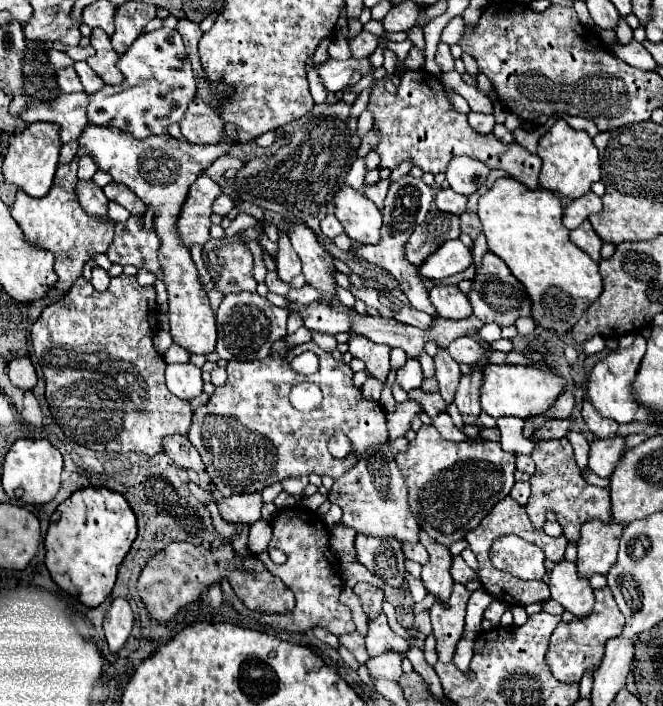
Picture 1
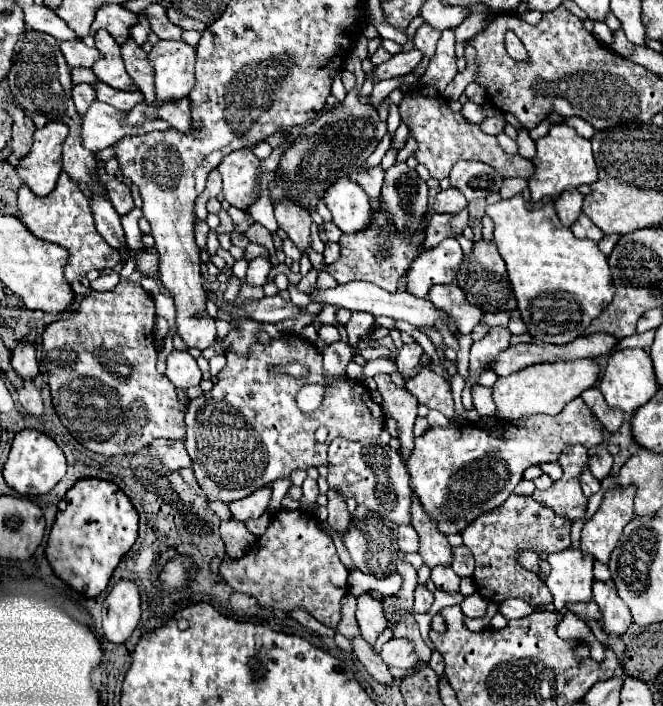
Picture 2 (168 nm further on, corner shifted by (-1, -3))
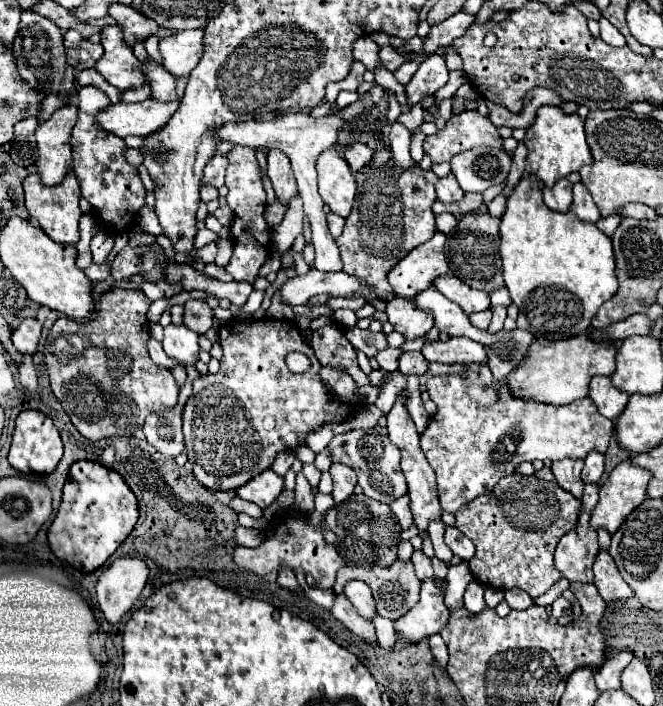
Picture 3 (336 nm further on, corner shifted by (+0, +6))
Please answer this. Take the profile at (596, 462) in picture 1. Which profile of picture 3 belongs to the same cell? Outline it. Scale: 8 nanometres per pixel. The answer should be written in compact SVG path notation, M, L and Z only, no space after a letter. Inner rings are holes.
M591 452L591 454L585 458L585 468L583 468L583 472L581 472L581 480L583 480L583 482L597 484L597 482L601 480L601 474L603 474L603 460L605 460L603 454Z

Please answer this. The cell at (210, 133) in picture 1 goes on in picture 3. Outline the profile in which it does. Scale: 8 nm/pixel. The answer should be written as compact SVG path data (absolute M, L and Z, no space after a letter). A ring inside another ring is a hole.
M153 60L143 64L143 74L149 78L149 86L153 90L153 98L167 102L167 100L177 100L175 94L175 76L167 72L163 66L155 64Z

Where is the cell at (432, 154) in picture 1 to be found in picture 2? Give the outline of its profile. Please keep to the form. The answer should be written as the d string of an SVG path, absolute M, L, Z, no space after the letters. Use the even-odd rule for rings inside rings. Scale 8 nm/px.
M416 89L416 91L410 91L404 95L398 109L402 115L402 123L408 125L410 135L414 139L418 139L418 143L420 143L420 149L414 153L416 161L426 165L430 175L438 181L448 177L452 165L460 159L482 161L482 163L494 167L496 171L500 171L500 175L504 175L504 177L530 179L530 175L536 171L534 163L530 159L526 159L522 155L504 153L502 147L498 145L496 137L482 133L480 127L476 123L466 121L462 117L462 113L454 113L442 95L440 97L438 95L424 95L420 89Z

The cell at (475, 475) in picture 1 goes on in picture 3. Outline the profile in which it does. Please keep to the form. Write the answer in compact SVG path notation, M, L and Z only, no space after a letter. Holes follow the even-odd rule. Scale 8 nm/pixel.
M465 364L467 372L463 374L439 374L439 376L433 376L429 382L427 382L427 392L431 396L431 400L437 404L437 412L435 416L431 416L431 422L427 426L427 430L421 434L421 450L427 458L427 462L431 464L431 468L435 470L437 474L437 486L439 486L439 500L441 500L441 508L445 512L451 512L455 514L463 504L471 502L473 498L477 498L479 494L487 494L503 476L515 472L515 468L519 466L519 462L533 462L533 460L561 460L561 458L585 458L591 450L597 450L601 454L607 452L607 446L609 446L609 440L613 436L613 422L605 416L599 414L597 406L591 402L591 398L583 398L583 400L575 400L571 404L565 404L565 406L553 406L553 404L539 404L535 400L523 400L523 398L515 398L507 386L507 378L501 378L501 380L495 380L489 366L471 366L471 364Z

